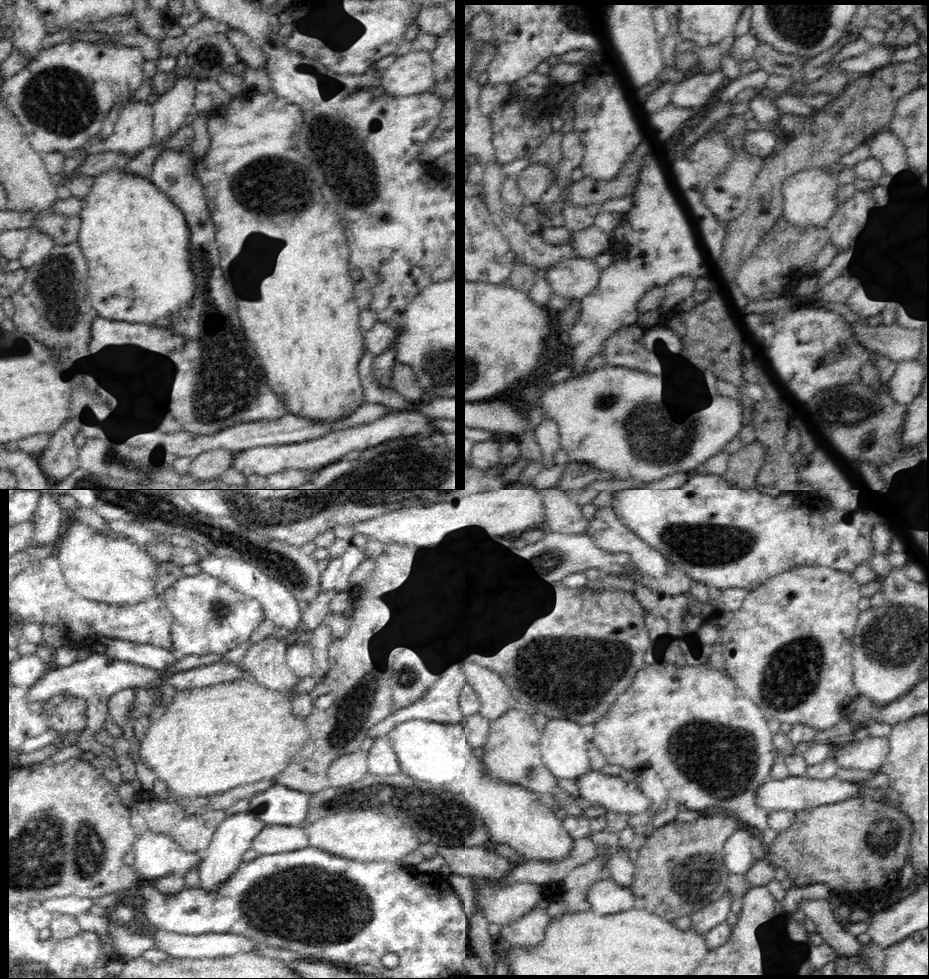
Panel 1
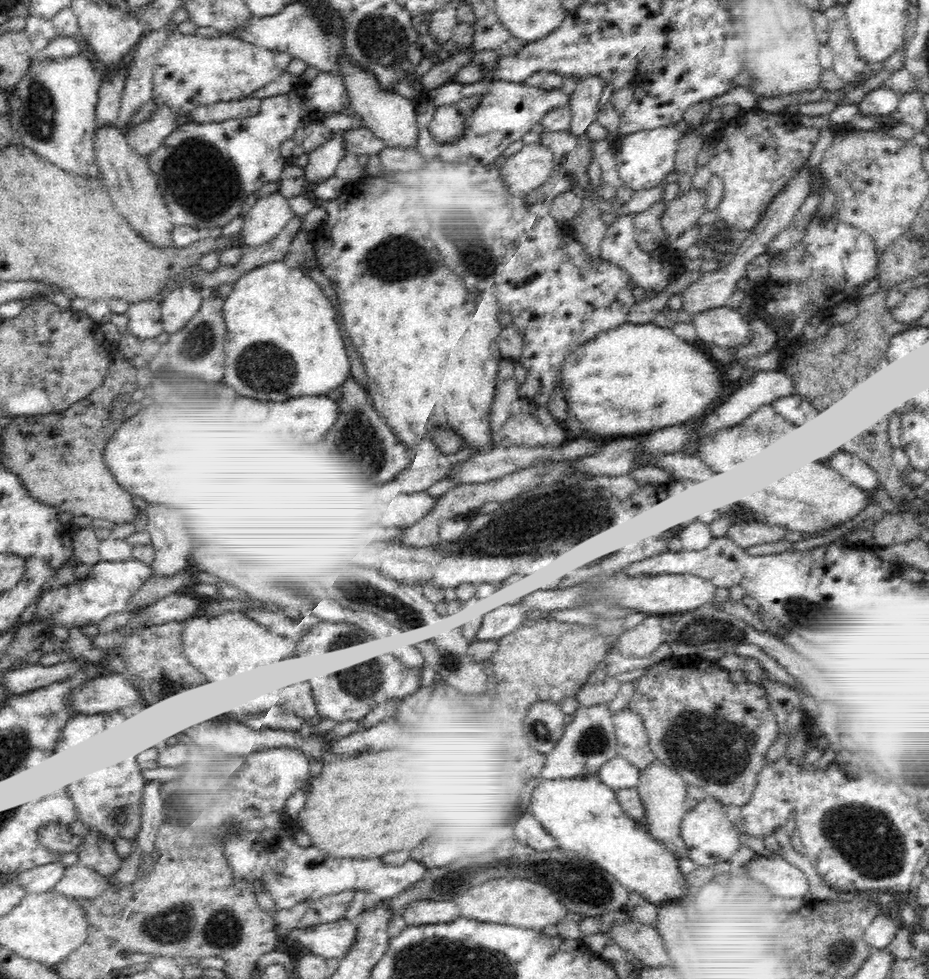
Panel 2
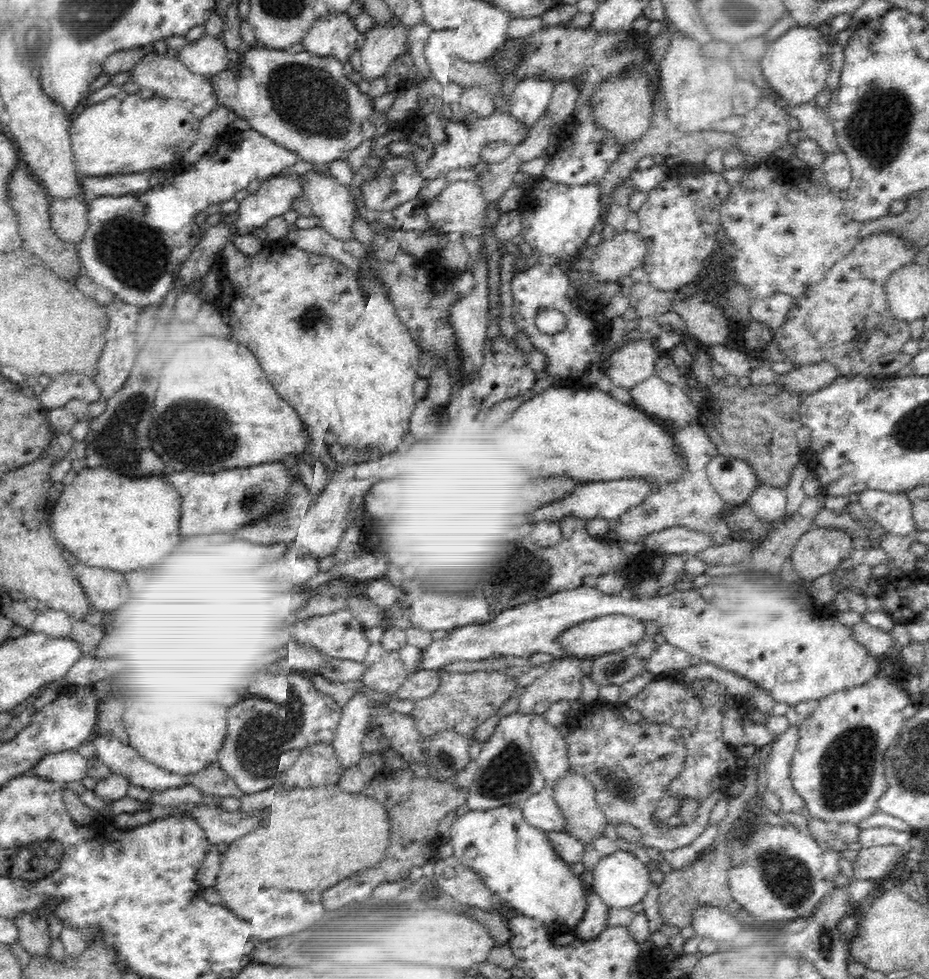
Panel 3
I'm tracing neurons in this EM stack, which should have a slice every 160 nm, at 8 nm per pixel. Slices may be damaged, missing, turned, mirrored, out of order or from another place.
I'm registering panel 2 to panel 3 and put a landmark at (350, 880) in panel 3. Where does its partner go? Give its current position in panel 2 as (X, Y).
(438, 844)

